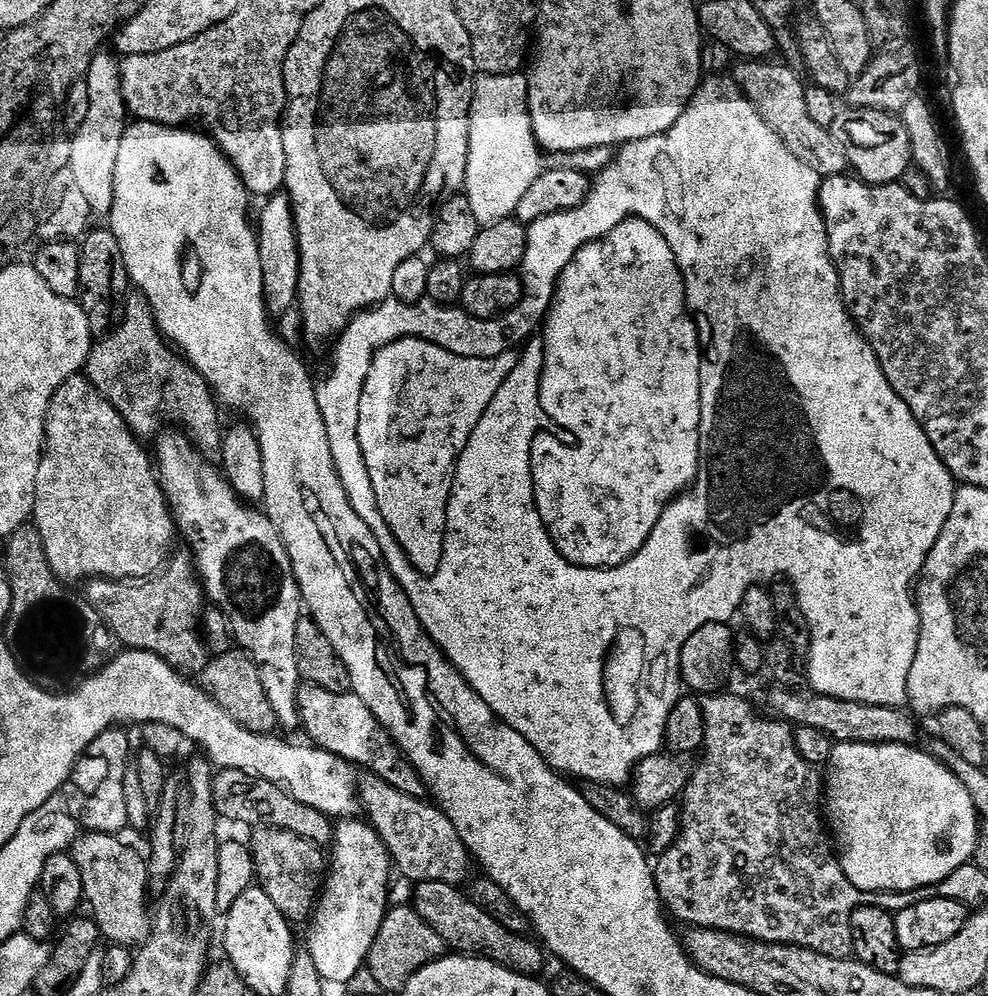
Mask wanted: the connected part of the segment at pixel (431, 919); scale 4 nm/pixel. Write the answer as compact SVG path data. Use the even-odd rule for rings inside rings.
M421 880L415 888L414 907L417 914L442 937L449 949L460 954L479 956L482 960L492 960L523 976L536 978L541 975L539 972L544 968L546 952L531 935L511 932L506 930L506 926L494 922L494 918L490 918L486 910L475 904L471 895L464 893L463 896L461 889L455 884Z

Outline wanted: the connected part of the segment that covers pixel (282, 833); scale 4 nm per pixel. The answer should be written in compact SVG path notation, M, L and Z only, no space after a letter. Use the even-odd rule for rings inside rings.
M281 828L255 829L251 849L258 886L270 897L270 902L282 910L289 922L303 925L316 910L316 901L326 879L325 849Z

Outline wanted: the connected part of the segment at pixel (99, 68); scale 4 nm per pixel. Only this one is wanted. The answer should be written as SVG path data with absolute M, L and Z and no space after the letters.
M104 55L93 56L92 65L88 68L86 81L89 86L90 110L87 111L82 128L71 137L70 162L67 166L86 197L87 205L97 217L107 217L114 206L114 166L118 162L118 146L122 146L124 129L130 120L128 107L122 98L120 64L115 55Z

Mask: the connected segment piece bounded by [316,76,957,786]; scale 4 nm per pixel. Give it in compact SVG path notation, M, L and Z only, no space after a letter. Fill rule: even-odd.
M712 76L703 81L696 93L692 96L692 101L684 107L684 113L678 118L678 122L674 122L674 126L670 130L666 130L657 136L651 136L645 140L635 140L629 144L619 145L616 157L610 162L610 166L606 166L602 171L595 173L594 179L591 181L588 189L588 197L586 202L582 202L582 206L578 206L574 210L566 210L558 214L550 214L546 218L538 218L538 222L527 225L528 245L525 248L525 256L522 263L522 279L524 281L524 299L516 308L511 308L505 316L499 316L497 320L479 320L470 315L465 315L464 320L440 320L441 305L434 303L433 300L427 298L420 301L419 304L407 304L395 298L389 298L382 304L377 304L374 308L369 308L352 317L352 321L346 325L343 332L340 333L335 341L336 353L332 356L332 373L329 374L328 380L320 380L316 386L316 397L318 398L318 410L322 410L322 422L326 422L326 434L330 438L330 454L334 454L334 466L338 470L338 474L342 478L342 486L346 490L346 494L350 498L350 502L354 506L354 510L358 514L358 518L362 518L362 522L366 522L366 526L370 526L370 530L374 534L374 538L378 538L378 546L384 555L384 561L388 563L389 570L392 571L392 577L402 586L404 593L410 598L410 606L414 606L414 614L418 614L418 622L422 622L424 633L428 635L438 647L444 651L444 656L451 661L452 665L457 668L464 676L464 681L471 686L474 691L480 695L482 702L486 702L486 706L490 706L490 710L497 718L503 720L514 730L518 730L518 734L522 734L522 738L526 738L526 742L530 742L530 746L534 746L534 750L538 750L544 755L544 760L558 774L571 778L576 782L587 782L590 784L610 784L613 786L624 786L632 779L633 772L636 771L643 760L650 758L656 752L661 751L665 747L665 736L667 734L667 719L670 718L671 711L682 697L682 681L680 679L680 655L682 654L682 646L686 646L686 642L690 642L690 634L694 634L697 630L702 630L702 626L707 624L727 624L740 611L740 603L742 598L746 598L746 590L757 586L768 586L773 582L783 578L787 583L793 585L796 590L796 597L802 606L802 610L806 614L806 622L812 631L812 651L806 657L808 663L808 672L806 668L806 680L810 685L813 693L821 696L833 696L839 700L849 700L850 702L862 702L863 704L873 704L874 706L890 706L891 708L904 708L908 702L908 679L910 678L910 666L914 666L914 654L918 650L918 642L920 641L920 615L916 609L916 601L914 599L914 585L917 583L920 572L924 569L926 558L930 554L930 550L934 546L934 542L938 542L938 538L942 534L942 530L946 526L946 518L950 518L950 510L954 506L954 498L956 497L957 485L952 479L952 475L946 470L946 466L938 458L938 454L934 450L934 446L930 446L930 438L926 438L926 434L922 430L922 426L914 418L914 414L906 406L906 402L902 402L902 398L898 398L898 394L890 386L890 382L886 378L886 374L882 370L880 360L874 354L874 350L868 345L868 341L856 327L852 320L852 315L848 312L848 308L844 304L844 296L840 293L840 275L836 272L836 266L832 262L832 255L828 253L828 235L826 234L826 226L824 225L824 214L820 211L820 182L821 176L814 170L810 170L810 166L806 166L794 154L790 154L790 150L786 146L786 142L782 142L782 138L778 138L778 134L774 134L774 130L770 130L770 126L766 126L766 122L761 118L756 108L745 96L744 91L740 89L735 79L724 76ZM627 220L645 220L654 226L654 230L658 230L658 234L662 234L662 238L666 238L666 242L670 242L670 250L674 250L674 258L678 262L681 274L684 275L684 298L688 302L688 311L694 317L696 327L700 334L700 347L702 349L702 359L700 362L700 405L702 406L702 418L700 419L700 465L698 466L698 474L696 475L696 483L688 489L687 492L676 497L669 504L668 509L662 514L662 518L658 518L658 526L654 526L654 530L650 534L650 538L646 538L646 542L642 546L642 550L638 550L638 554L631 556L625 564L619 564L616 568L581 568L579 563L567 560L560 553L557 541L546 530L546 526L542 522L542 518L538 514L538 506L536 505L536 483L532 477L532 434L542 436L544 434L544 426L548 421L548 415L544 413L544 404L540 400L540 383L542 382L542 374L544 373L543 365L524 364L520 369L515 369L514 374L509 375L503 384L498 386L498 394L494 398L490 398L485 409L480 410L473 421L472 430L468 433L468 438L464 442L464 460L461 460L459 480L457 480L455 496L452 499L452 508L450 508L450 516L448 516L448 536L446 536L446 556L444 557L443 567L436 576L435 580L423 580L416 572L409 567L404 555L401 555L400 548L397 548L396 540L392 536L386 534L383 520L380 519L380 513L376 512L376 503L373 503L373 495L371 485L368 484L368 477L364 471L363 460L360 460L360 449L356 444L356 404L359 400L361 381L367 371L370 371L372 358L370 352L377 352L384 348L384 341L405 340L412 337L418 340L425 340L431 344L442 346L442 350L450 350L450 354L458 354L466 358L486 358L492 360L495 356L502 356L505 353L514 356L517 350L526 351L528 346L535 350L536 355L540 356L544 353L544 341L541 339L544 321L548 318L548 312L552 309L552 299L556 296L556 287L562 278L562 274L566 270L566 266L570 266L570 262L574 262L574 258L578 258L578 254L590 242L606 238L606 234L610 234L610 230L614 230L618 226L622 226L622 222Z

